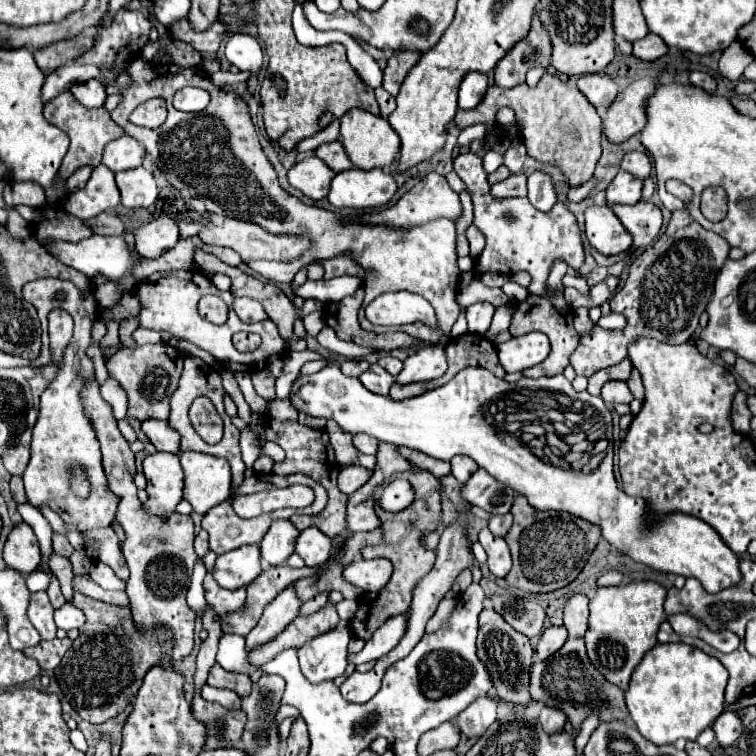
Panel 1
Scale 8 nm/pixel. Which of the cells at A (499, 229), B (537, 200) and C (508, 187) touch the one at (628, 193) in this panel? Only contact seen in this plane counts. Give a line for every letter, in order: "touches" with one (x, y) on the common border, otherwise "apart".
A: apart
B: apart
C: apart

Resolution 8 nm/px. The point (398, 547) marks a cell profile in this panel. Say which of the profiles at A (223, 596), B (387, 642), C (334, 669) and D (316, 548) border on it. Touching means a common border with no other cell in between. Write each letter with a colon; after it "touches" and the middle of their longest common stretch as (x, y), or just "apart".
A: apart
B: touches (384, 622)
C: touches (351, 629)
D: apart

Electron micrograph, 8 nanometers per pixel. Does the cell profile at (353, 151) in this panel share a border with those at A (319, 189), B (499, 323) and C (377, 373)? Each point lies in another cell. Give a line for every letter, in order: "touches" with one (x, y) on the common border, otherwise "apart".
A: apart
B: apart
C: apart

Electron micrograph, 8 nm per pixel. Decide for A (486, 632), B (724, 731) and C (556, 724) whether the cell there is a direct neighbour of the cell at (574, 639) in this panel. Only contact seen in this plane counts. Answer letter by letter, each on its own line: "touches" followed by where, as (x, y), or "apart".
A: touches (528, 680)
B: touches (626, 706)
C: touches (556, 708)

